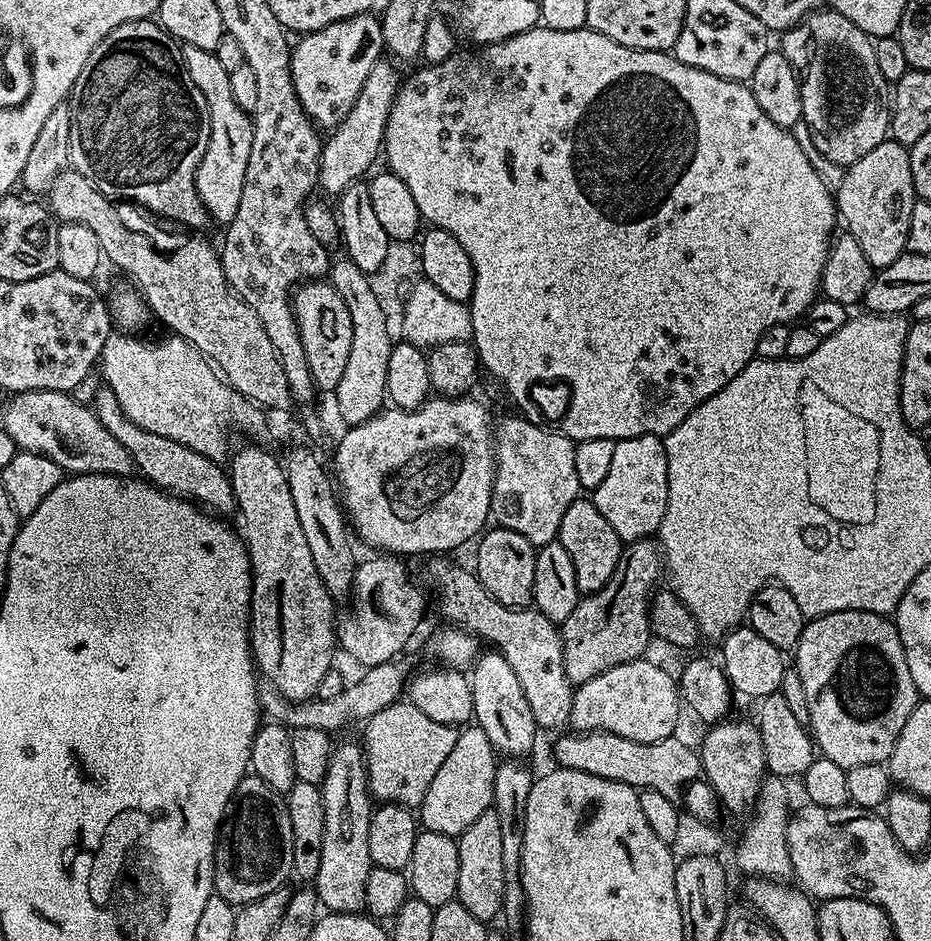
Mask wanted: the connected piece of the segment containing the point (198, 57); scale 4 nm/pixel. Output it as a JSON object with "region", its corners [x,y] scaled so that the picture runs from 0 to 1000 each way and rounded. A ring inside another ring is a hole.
{"region":[[[197,48],[200,74],[204,74],[204,83],[213,96],[217,96],[217,104],[221,104],[221,113],[226,117],[226,151],[221,151],[221,164],[217,164],[217,172],[213,172],[211,201],[221,219],[224,231],[236,240],[244,240],[251,227],[256,227],[256,215],[260,210],[260,193],[264,193],[264,176],[269,173],[269,155],[273,155],[273,138],[271,124],[256,108],[251,108],[251,100],[247,97],[247,77],[238,66],[234,66],[231,55],[213,53],[213,49]]]}

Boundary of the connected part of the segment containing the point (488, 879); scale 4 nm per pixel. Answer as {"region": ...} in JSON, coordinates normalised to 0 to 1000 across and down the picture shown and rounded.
{"region":[[[523,859],[505,878],[492,889],[492,946],[490,955],[509,976],[527,980],[532,973],[538,972],[541,964],[541,926],[539,925],[539,881],[535,878],[535,865],[532,859]]]}

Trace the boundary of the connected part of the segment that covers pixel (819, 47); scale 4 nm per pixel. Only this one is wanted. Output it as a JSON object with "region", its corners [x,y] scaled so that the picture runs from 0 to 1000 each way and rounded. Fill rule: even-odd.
{"region":[[[878,11],[864,18],[859,24],[841,35],[842,44],[836,47],[859,82],[861,104],[861,130],[874,147],[874,155],[897,174],[913,175],[922,172],[926,164],[934,164],[956,140],[956,89],[947,83],[943,66],[939,62],[939,43],[927,29],[913,23],[900,11]]]}

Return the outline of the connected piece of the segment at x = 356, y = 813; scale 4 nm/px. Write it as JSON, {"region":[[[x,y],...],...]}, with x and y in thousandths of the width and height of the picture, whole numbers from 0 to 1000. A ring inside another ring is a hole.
{"region":[[[374,786],[357,796],[350,827],[345,831],[346,861],[350,861],[350,882],[346,882],[346,917],[337,936],[340,957],[352,969],[392,968],[393,933],[401,922],[397,912],[397,874],[402,850],[395,840],[395,815],[391,813],[391,796]]]}

